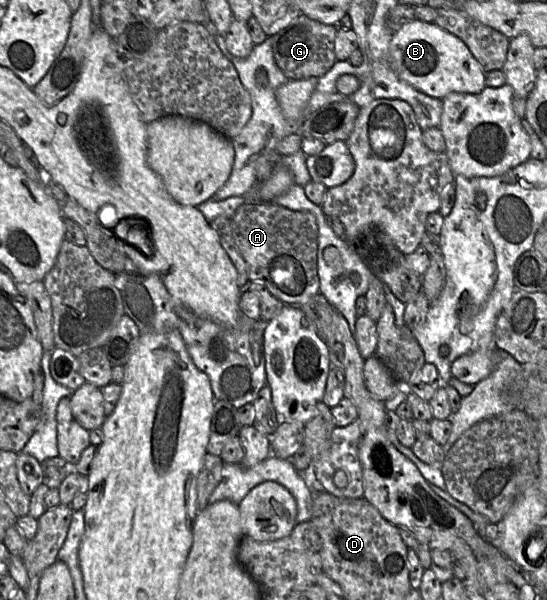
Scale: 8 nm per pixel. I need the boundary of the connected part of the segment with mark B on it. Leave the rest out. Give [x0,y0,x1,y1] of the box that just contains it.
[389,19,486,99]

